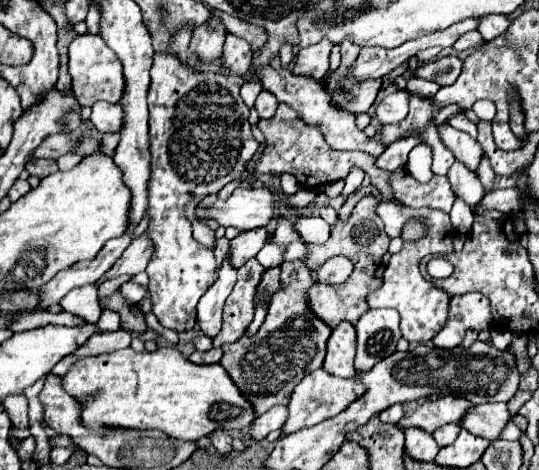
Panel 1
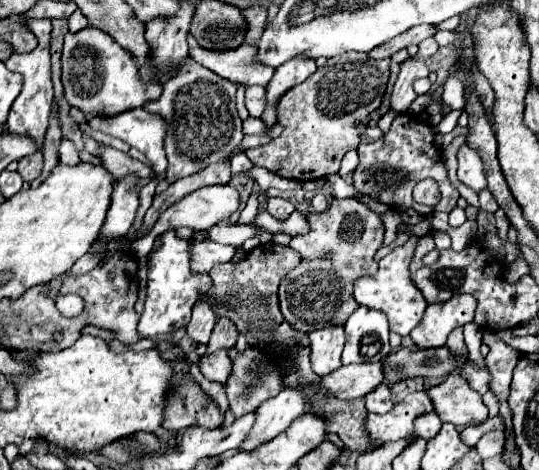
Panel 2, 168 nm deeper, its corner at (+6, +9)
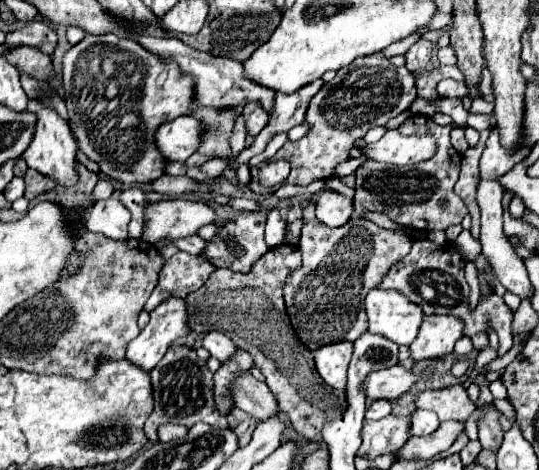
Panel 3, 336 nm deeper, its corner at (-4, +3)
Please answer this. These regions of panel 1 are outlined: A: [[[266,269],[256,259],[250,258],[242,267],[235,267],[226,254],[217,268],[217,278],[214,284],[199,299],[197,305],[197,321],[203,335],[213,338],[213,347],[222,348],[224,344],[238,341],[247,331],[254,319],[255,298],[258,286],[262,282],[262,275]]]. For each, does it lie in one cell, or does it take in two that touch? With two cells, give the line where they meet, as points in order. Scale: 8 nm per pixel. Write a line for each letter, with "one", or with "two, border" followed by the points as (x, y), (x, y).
A: two, border (238, 268), (236, 280), (223, 304), (221, 325), (213, 338)

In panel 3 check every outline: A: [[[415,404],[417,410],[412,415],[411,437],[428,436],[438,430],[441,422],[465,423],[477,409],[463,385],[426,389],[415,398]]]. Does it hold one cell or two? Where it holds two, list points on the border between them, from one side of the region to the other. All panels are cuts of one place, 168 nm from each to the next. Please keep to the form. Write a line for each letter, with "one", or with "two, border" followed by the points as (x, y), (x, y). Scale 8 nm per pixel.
A: two, border (417, 409), (430, 409), (441, 421)

